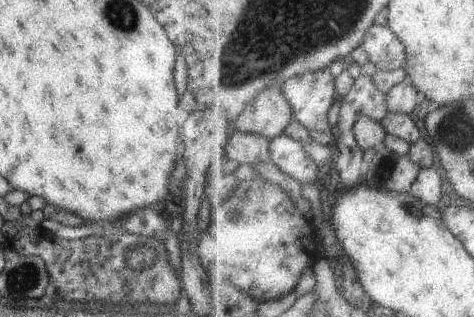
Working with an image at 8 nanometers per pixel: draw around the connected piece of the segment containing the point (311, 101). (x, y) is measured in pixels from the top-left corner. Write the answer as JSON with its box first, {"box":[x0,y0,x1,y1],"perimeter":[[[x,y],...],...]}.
{"box":[284,69,338,145],"perimeter":[[[329,69],[310,72],[303,76],[290,78],[284,85],[287,98],[292,102],[296,112],[295,120],[302,122],[309,130],[312,130],[313,138],[324,145],[335,145],[338,135],[337,126],[331,126],[329,112],[335,102],[335,76]]]}

